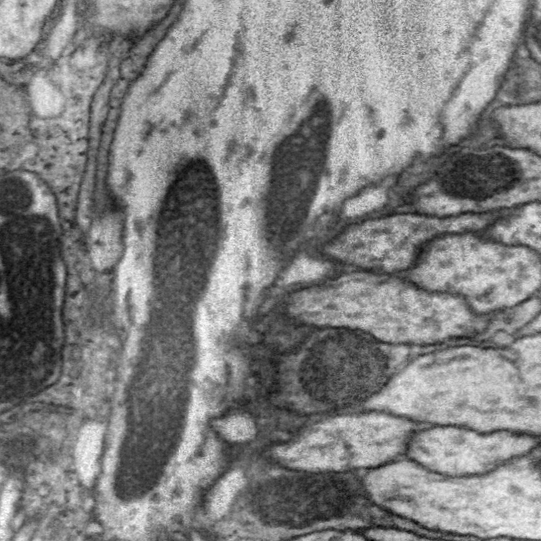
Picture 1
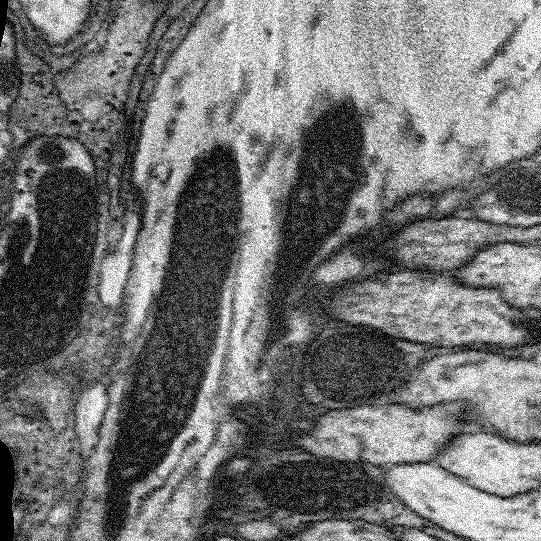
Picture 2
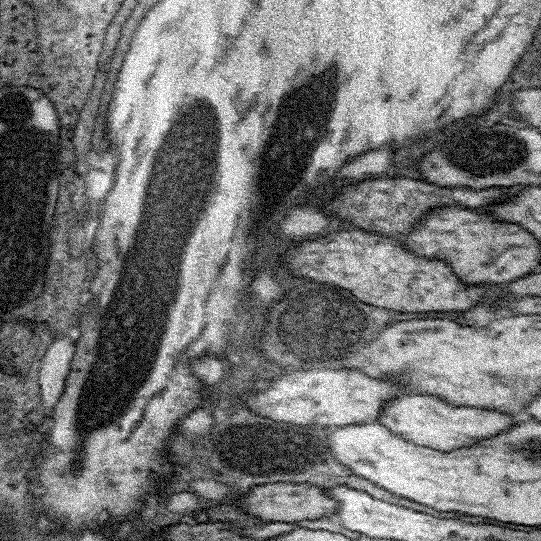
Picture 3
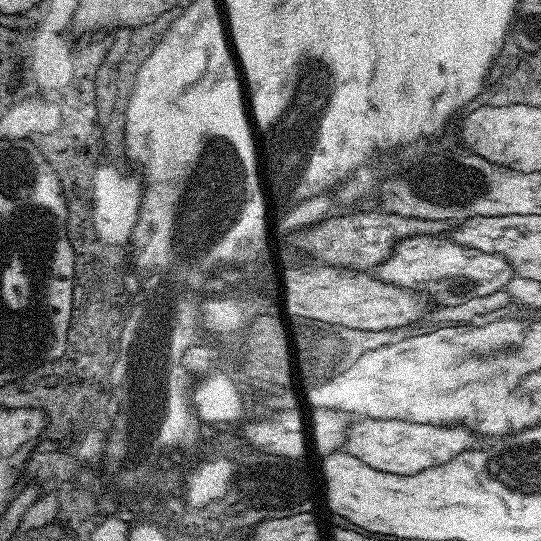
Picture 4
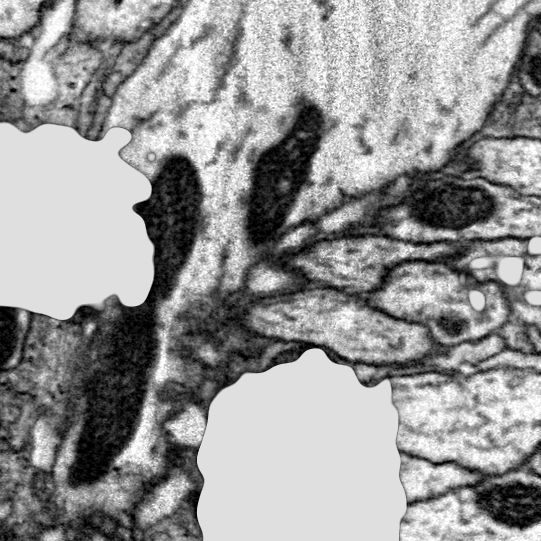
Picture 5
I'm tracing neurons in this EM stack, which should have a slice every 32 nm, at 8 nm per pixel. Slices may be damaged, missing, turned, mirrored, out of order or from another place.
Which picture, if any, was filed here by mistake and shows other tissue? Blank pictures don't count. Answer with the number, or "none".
none

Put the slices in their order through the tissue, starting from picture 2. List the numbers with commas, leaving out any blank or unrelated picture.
2, 3, 1, 5, 4

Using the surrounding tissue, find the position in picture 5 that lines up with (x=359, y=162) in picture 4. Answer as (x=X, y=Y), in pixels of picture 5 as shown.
(x=346, y=191)

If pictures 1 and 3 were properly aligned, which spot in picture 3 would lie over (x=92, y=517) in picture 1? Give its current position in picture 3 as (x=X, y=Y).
(x=52, y=438)

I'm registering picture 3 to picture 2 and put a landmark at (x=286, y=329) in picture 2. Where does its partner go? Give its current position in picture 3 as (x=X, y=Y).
(x=257, y=286)

